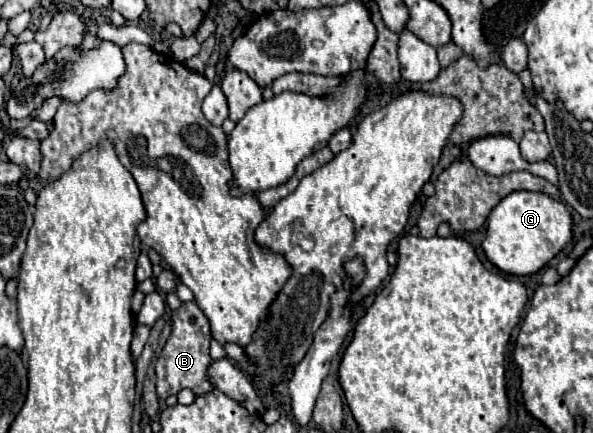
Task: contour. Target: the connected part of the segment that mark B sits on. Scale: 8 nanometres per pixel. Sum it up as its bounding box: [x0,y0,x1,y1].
[156,302,216,400]

